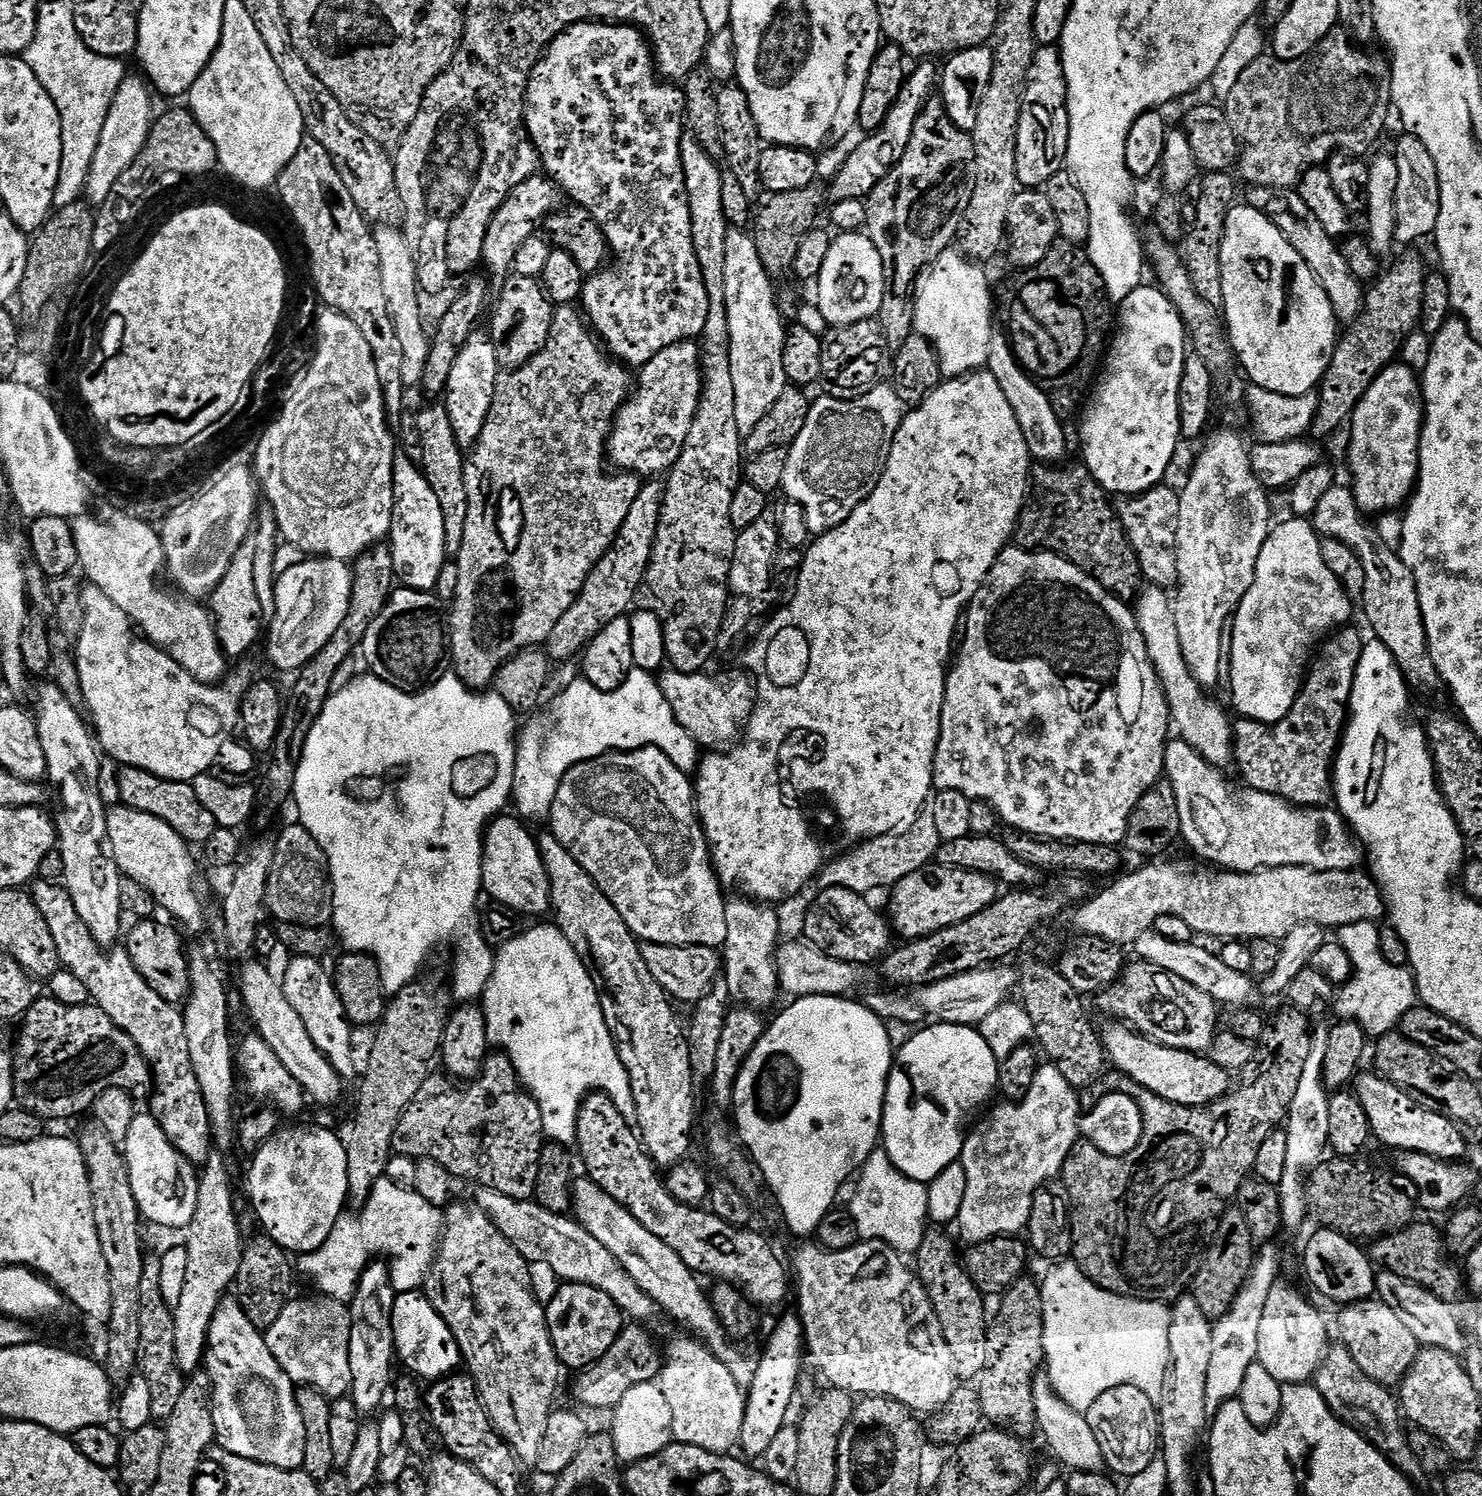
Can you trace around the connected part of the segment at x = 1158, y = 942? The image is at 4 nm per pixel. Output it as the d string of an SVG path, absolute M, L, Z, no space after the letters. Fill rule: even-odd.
M1149 930L1139 935L1132 945L1141 961L1145 963L1160 966L1167 970L1168 973L1178 975L1191 985L1198 987L1203 993L1208 993L1216 1000L1218 1004L1230 1004L1232 1008L1240 1008L1247 1005L1247 1002L1253 992L1253 980L1249 975L1238 973L1238 971L1226 966L1215 951L1210 952L1208 949L1198 945L1198 942L1178 943L1160 935L1155 930Z

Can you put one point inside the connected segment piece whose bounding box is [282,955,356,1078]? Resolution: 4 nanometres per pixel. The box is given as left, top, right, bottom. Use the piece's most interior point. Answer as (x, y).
(312, 991)

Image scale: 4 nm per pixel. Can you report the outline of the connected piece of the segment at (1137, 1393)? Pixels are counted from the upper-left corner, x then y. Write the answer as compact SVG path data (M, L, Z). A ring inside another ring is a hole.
M1118 1386L1115 1392L1102 1394L1086 1415L1100 1444L1104 1463L1113 1468L1111 1471L1117 1477L1129 1478L1142 1473L1158 1456L1161 1447L1158 1408L1138 1386Z

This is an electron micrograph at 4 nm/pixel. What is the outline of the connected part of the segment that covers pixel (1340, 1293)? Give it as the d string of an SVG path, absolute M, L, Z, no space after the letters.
M1321 1227L1320 1232L1316 1232L1308 1240L1308 1245L1304 1248L1304 1272L1308 1275L1308 1280L1325 1296L1328 1300L1333 1300L1336 1306L1353 1304L1359 1300L1367 1300L1375 1293L1377 1269L1374 1267L1369 1253L1364 1252L1357 1241L1336 1232L1332 1228Z

